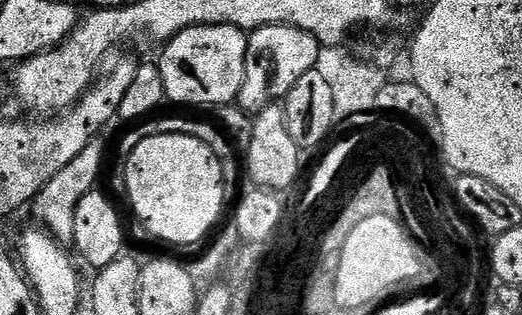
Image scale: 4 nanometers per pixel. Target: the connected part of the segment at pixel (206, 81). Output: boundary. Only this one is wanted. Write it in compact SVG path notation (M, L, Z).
M229 24L182 30L163 45L158 67L164 95L176 104L228 104L239 97L246 78L248 33Z

